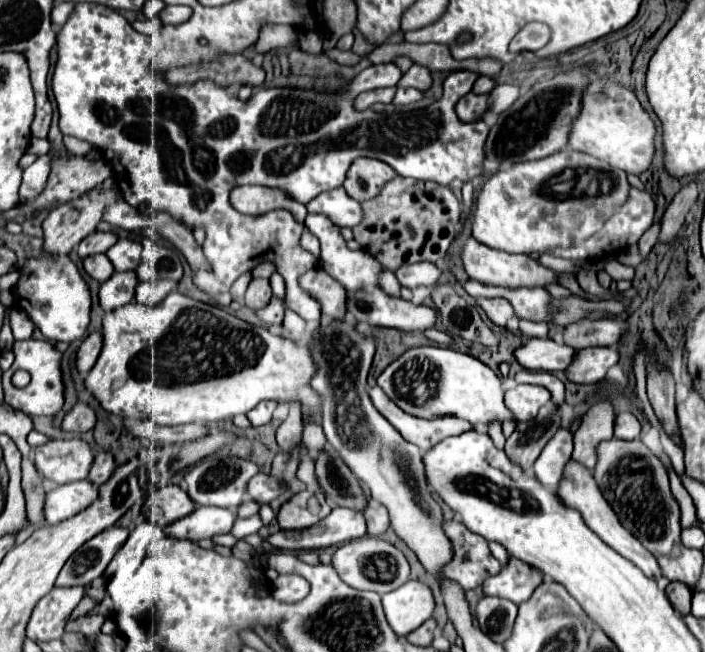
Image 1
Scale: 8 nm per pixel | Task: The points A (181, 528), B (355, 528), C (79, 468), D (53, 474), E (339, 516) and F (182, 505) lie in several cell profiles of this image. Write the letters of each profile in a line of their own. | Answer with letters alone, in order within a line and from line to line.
A
B E
C D
F

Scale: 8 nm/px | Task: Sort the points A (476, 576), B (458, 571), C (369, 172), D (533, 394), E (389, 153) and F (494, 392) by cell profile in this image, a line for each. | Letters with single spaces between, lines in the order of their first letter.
A B
C
D
E
F

